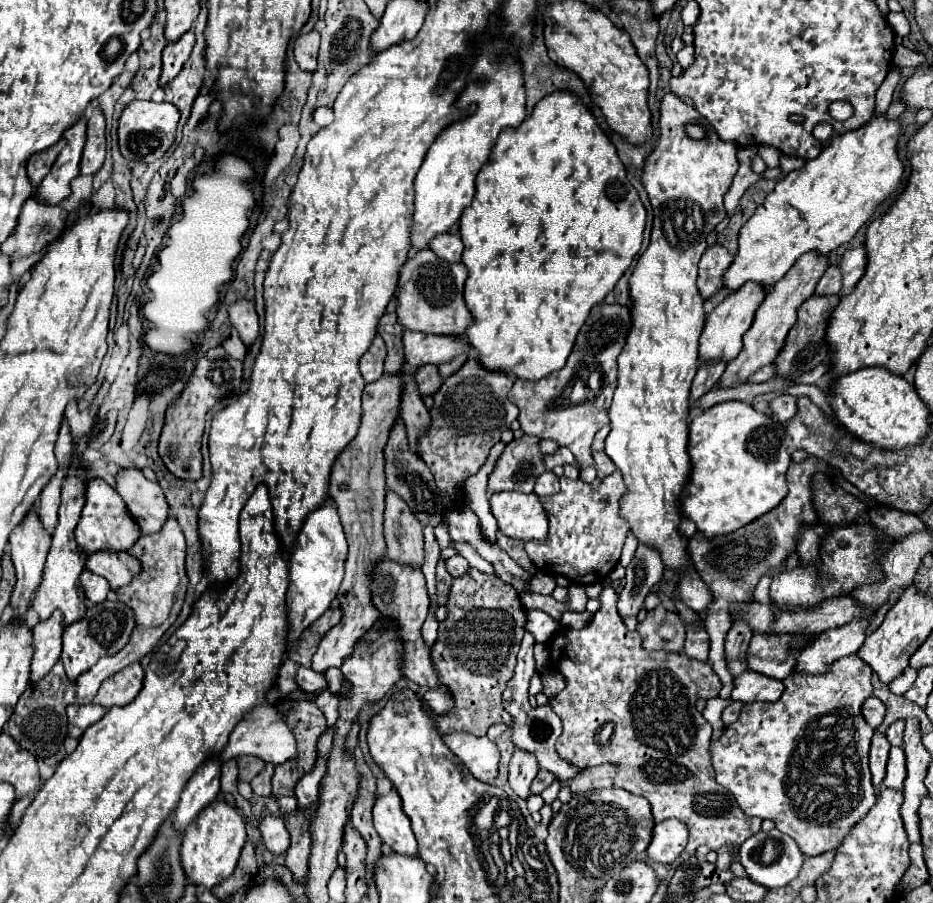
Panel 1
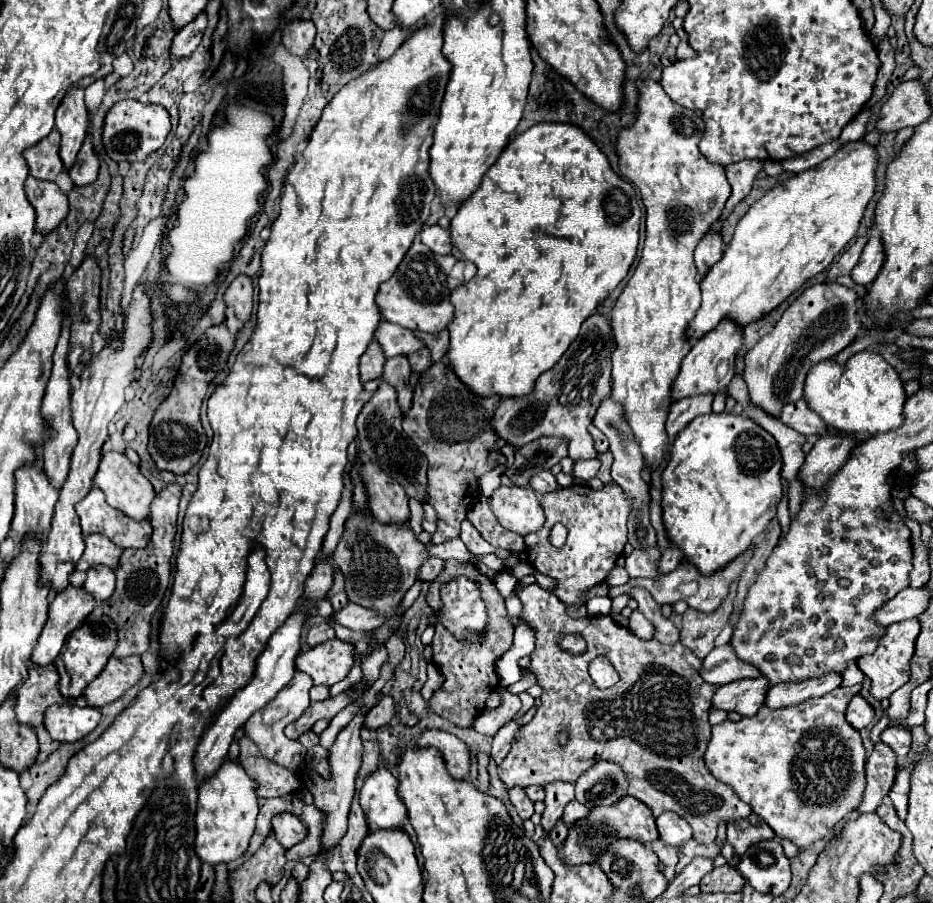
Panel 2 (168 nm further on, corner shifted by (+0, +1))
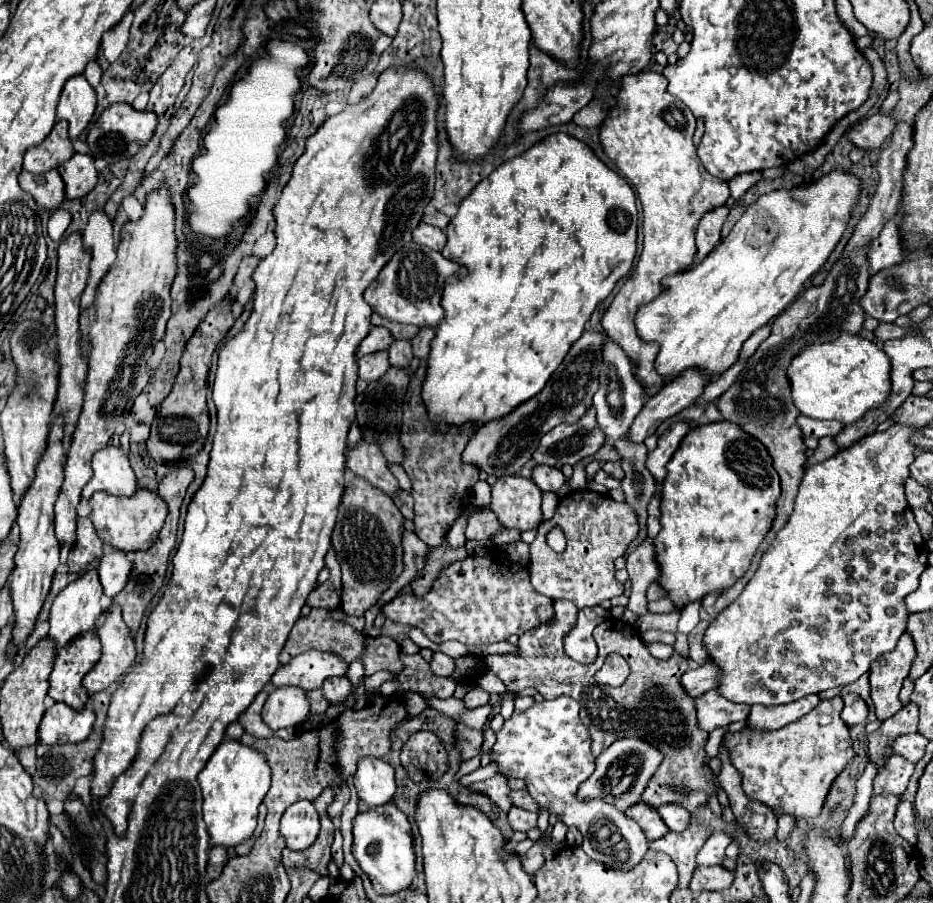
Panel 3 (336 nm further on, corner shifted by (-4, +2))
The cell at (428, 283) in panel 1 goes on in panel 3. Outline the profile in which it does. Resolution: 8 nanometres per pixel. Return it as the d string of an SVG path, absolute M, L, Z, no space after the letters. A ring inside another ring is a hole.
M420 223L412 235L416 243L410 241L392 257L392 261L382 269L378 281L366 289L364 299L384 319L416 327L438 327L444 319L444 309L440 305L444 283L460 265L440 253L446 245L446 235L442 229Z

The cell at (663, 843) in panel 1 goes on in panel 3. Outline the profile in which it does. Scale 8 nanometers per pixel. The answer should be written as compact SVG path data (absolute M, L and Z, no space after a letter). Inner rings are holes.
M660 805L658 813L670 831L680 833L690 825L690 813L682 805Z

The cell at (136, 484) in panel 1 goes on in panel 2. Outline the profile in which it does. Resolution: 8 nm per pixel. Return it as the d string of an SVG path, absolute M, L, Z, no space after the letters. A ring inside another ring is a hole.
M106 452L102 454L98 472L94 476L94 486L100 488L108 500L110 506L114 506L116 510L128 514L130 518L138 518L138 520L146 520L150 516L150 504L156 496L152 484L140 474L138 466L132 464L124 454L120 452Z

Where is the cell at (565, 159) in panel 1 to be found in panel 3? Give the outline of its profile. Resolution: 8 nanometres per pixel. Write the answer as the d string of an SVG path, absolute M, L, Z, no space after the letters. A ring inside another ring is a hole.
M554 133L546 137L544 141L532 145L522 155L502 163L486 179L482 179L476 185L476 189L472 189L472 193L460 203L456 217L446 227L448 245L444 247L442 255L466 265L470 273L466 279L448 279L448 283L444 285L442 307L446 313L442 325L438 325L436 329L436 337L432 341L432 351L428 357L428 375L422 385L422 397L424 403L428 405L428 413L438 413L436 417L440 417L440 421L452 421L452 425L460 425L460 421L468 421L468 417L472 417L472 421L476 421L476 425L480 427L490 419L504 417L516 405L538 395L548 383L550 375L558 369L558 365L566 357L570 345L582 335L584 325L594 313L594 309L598 307L598 303L604 301L612 293L616 283L630 273L638 249L636 229L638 229L636 195L628 185L628 181L620 177L616 171L608 169L586 143L566 133Z

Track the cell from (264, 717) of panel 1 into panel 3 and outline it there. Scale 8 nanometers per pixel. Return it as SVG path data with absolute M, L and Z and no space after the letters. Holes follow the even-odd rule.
M280 687L274 689L264 707L262 707L262 721L272 729L278 731L282 727L300 725L310 713L310 699L308 691L302 687Z

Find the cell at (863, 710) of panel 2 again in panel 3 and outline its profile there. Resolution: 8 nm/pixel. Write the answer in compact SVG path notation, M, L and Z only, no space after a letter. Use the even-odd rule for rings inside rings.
M846 693L842 695L844 699L844 709L842 709L842 721L852 727L858 723L866 723L868 717L868 707L862 701L862 697L858 693Z

